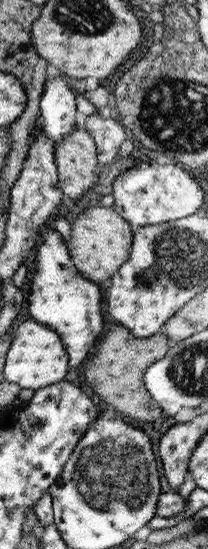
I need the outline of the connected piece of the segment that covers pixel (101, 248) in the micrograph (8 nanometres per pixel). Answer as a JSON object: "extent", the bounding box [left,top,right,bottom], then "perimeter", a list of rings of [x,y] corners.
{"extent":[67,201,134,283],"perimeter":[[[95,201],[74,219],[67,245],[77,269],[91,281],[101,283],[117,274],[122,264],[129,260],[133,240],[134,227],[130,222],[113,206],[104,207]]]}

